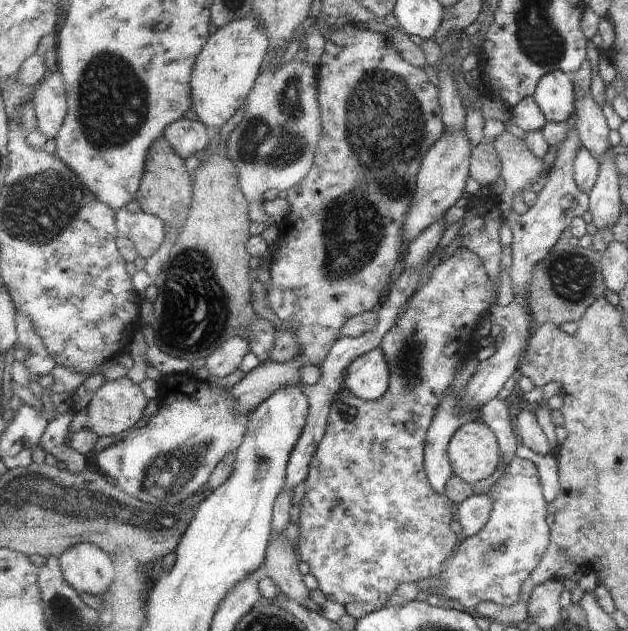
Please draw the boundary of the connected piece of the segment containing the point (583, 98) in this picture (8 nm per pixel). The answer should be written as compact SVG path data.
M585 58L583 67L571 75L576 89L576 111L578 130L583 145L596 160L601 161L611 149L609 125L601 106L591 97L591 63Z

